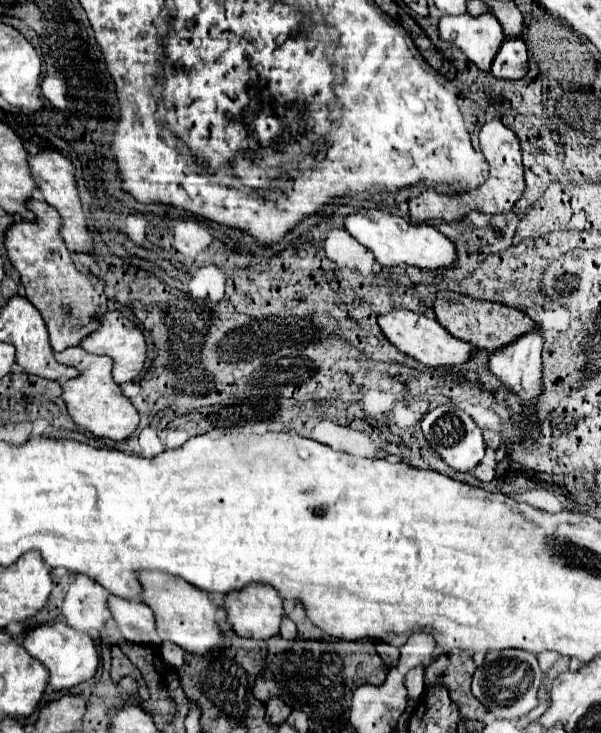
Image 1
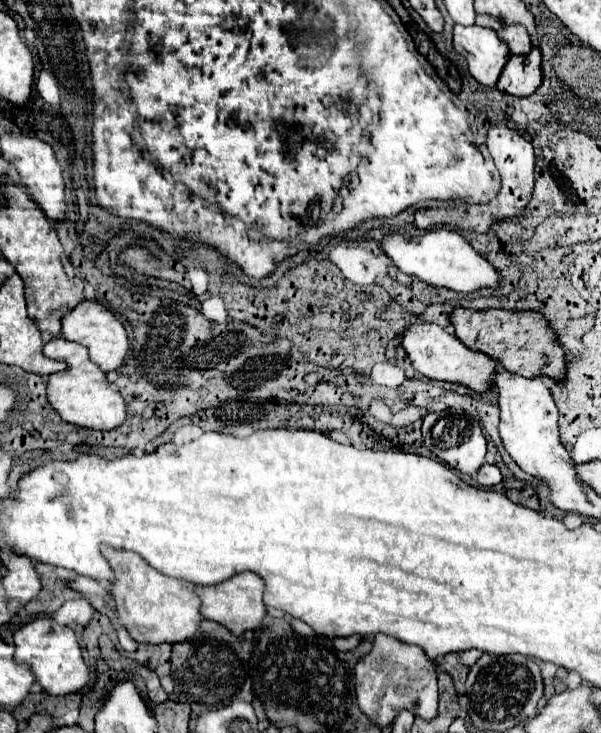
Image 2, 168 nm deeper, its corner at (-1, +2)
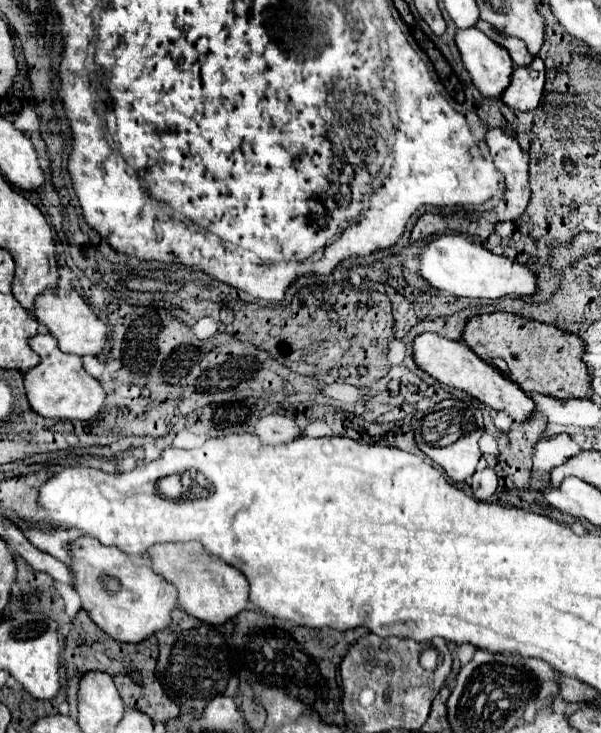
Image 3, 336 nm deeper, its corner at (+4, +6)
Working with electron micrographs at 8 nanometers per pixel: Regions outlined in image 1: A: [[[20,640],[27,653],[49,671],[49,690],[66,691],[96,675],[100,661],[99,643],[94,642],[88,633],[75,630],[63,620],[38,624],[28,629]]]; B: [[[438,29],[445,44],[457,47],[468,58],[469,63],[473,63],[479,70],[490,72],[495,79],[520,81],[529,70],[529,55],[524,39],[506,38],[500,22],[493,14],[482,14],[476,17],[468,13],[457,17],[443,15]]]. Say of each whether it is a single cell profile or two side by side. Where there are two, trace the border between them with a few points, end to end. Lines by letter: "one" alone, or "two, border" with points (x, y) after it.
A: one
B: two, border (506, 38), (495, 54), (490, 71)

